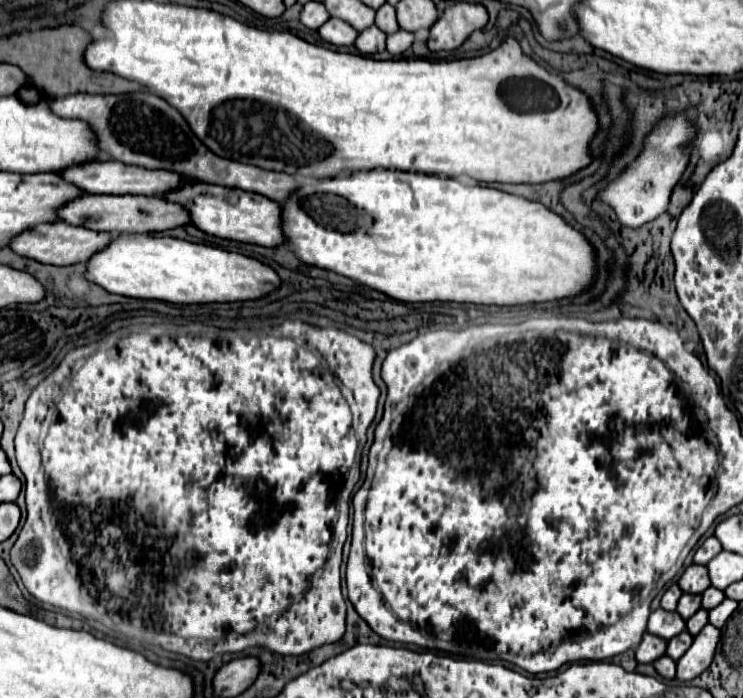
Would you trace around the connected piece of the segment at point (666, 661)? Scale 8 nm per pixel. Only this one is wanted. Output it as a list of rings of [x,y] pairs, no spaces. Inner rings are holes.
[[[661,656],[657,662],[653,662],[653,666],[663,678],[675,678],[675,660],[671,660],[669,656]]]

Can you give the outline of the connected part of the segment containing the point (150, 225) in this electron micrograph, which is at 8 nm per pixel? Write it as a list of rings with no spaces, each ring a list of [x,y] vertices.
[[[81,194],[65,206],[57,208],[57,218],[65,220],[73,226],[83,226],[97,232],[111,234],[137,234],[137,232],[163,232],[175,226],[189,224],[189,214],[181,210],[181,206],[165,202],[161,196],[141,196],[141,194],[125,194],[125,196],[105,196],[105,194]]]

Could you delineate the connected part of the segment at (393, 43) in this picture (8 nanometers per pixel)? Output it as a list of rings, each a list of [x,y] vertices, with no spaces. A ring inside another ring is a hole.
[[[397,30],[395,34],[387,36],[387,52],[393,56],[403,54],[413,44],[413,34],[405,30]]]

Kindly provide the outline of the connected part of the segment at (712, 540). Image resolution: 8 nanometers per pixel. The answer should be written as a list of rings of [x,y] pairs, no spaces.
[[[709,536],[701,546],[699,546],[699,550],[695,552],[695,562],[697,564],[707,564],[713,556],[717,556],[721,552],[721,544],[719,544],[719,540],[715,538],[715,536]]]

